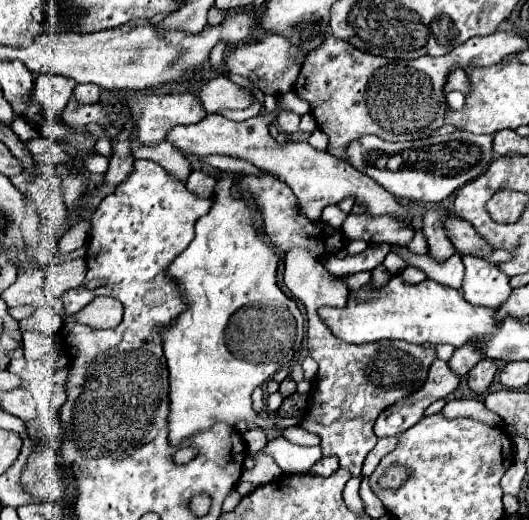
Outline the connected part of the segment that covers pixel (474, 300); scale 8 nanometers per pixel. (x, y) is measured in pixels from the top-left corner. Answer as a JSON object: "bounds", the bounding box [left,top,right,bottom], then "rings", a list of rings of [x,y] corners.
{"bounds":[461,256,513,308],"rings":[[[463,256],[463,264],[465,280],[461,290],[469,304],[499,308],[513,294],[509,276],[505,276],[497,264],[489,264],[487,260],[473,256]]]}

